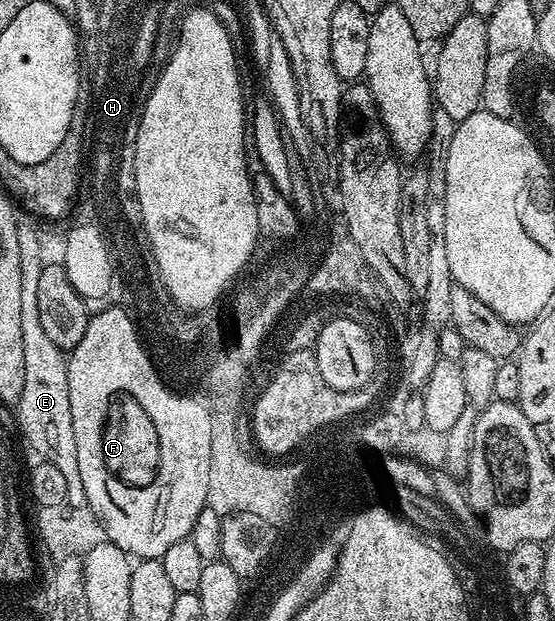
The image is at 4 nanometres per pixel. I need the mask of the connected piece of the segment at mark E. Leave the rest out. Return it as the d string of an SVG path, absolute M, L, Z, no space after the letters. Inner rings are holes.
M34 221L18 223L19 227L19 251L21 252L21 340L25 340L25 388L21 392L21 400L17 403L17 410L19 410L19 430L23 433L23 438L36 450L38 457L44 462L53 464L60 472L62 472L65 479L65 488L67 489L66 503L74 510L81 510L88 507L87 497L85 496L85 484L81 484L81 471L77 469L77 440L73 440L73 412L69 412L69 376L67 375L67 358L64 351L57 348L57 344L53 344L53 340L49 340L49 336L45 336L45 328L41 328L41 316L37 316L37 276L41 276L44 268L44 263L39 262L39 255L41 250L38 246L38 238L41 235L40 231L35 230L36 223Z

